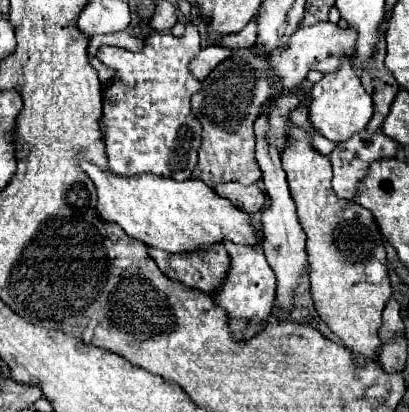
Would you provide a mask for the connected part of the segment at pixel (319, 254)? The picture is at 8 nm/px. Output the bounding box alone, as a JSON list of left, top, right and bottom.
[282,108,390,362]

